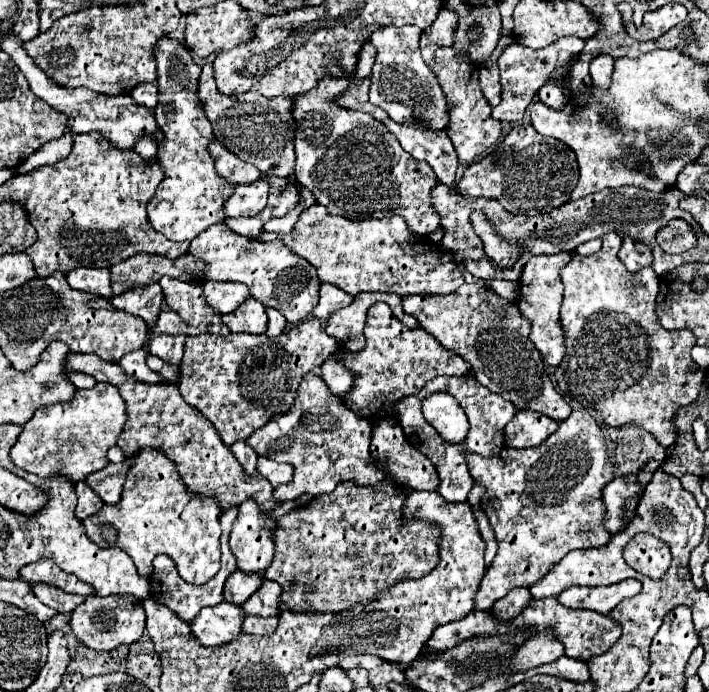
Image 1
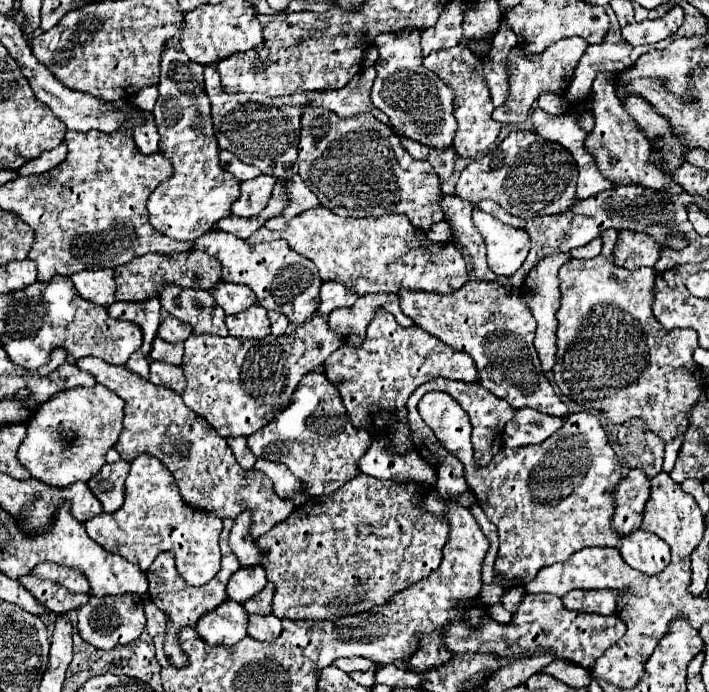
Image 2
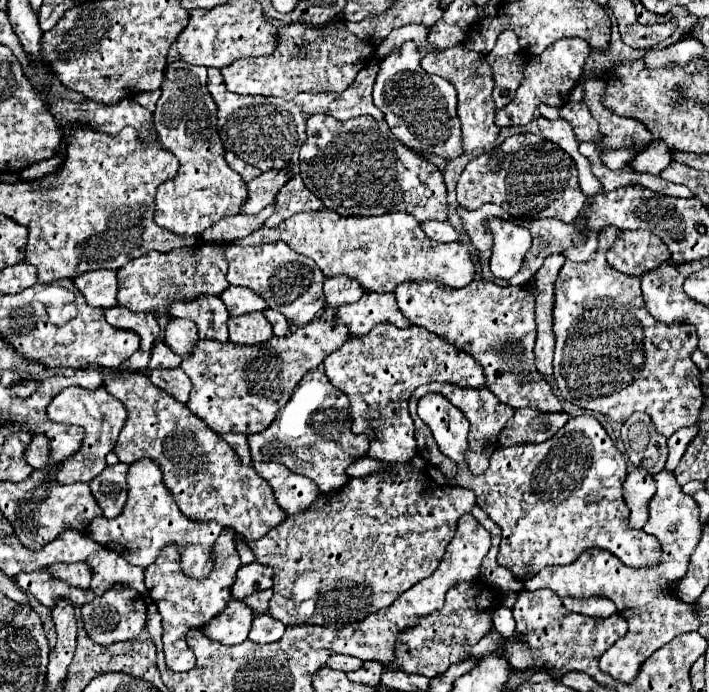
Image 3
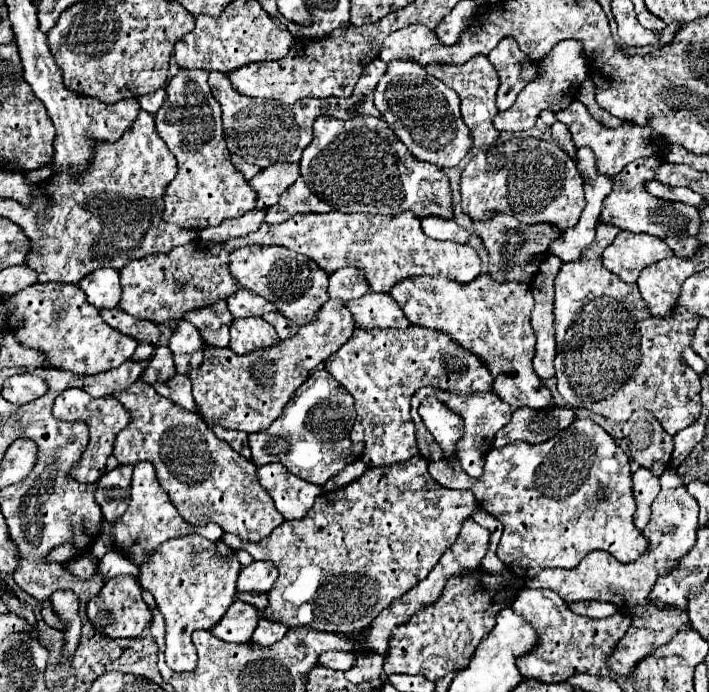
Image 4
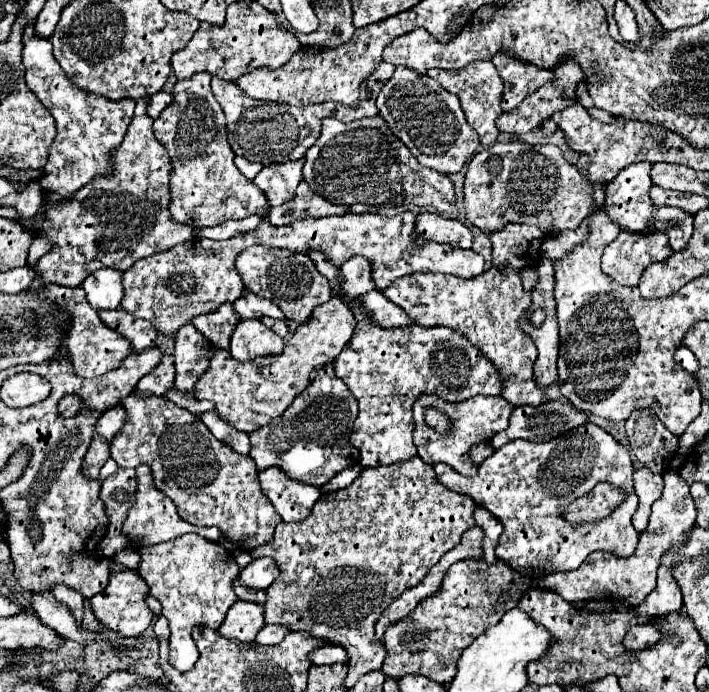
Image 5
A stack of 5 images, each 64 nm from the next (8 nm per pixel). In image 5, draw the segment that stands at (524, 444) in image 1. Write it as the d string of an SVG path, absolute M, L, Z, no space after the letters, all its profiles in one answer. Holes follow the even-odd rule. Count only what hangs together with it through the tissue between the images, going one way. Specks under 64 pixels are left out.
M548 400L540 406L518 406L510 416L510 426L497 433L490 445L498 449L516 438L530 442L548 442L574 426L584 424L588 418L584 412L560 400Z

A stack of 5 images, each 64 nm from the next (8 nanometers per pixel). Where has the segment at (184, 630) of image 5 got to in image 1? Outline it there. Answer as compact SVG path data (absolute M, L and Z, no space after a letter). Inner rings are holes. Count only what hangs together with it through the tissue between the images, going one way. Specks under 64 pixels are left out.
M230 508L228 512L222 512L222 516L220 516L220 524L222 524L222 536L220 536L220 544L222 544L222 566L220 566L218 574L216 574L212 580L208 580L208 582L202 584L202 586L188 584L188 582L178 574L176 564L172 562L170 556L156 556L156 558L154 558L154 572L152 572L152 576L150 576L152 598L158 600L158 602L162 602L162 604L166 604L170 610L174 610L174 612L176 612L182 620L186 620L186 622L194 620L194 616L196 616L204 606L216 606L216 604L220 604L220 602L224 600L224 596L222 596L222 586L224 586L226 578L228 578L232 572L236 572L236 558L232 556L232 550L230 550L230 546L228 546L230 528L232 528L236 516L238 516L238 508Z

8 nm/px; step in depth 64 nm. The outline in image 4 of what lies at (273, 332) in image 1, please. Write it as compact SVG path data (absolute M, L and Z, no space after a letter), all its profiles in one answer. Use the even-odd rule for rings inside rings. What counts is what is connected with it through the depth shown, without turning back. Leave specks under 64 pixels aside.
M268 312L262 316L266 322L270 322L280 338L288 338L290 336L290 328L288 328L288 320L280 314L280 312Z

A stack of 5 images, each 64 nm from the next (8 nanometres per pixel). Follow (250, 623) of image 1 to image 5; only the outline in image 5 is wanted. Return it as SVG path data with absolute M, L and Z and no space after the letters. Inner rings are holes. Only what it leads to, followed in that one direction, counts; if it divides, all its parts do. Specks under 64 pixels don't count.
M266 624L258 636L256 636L256 644L264 644L264 646L270 646L270 644L280 644L282 638L286 636L288 628L282 626L282 624Z

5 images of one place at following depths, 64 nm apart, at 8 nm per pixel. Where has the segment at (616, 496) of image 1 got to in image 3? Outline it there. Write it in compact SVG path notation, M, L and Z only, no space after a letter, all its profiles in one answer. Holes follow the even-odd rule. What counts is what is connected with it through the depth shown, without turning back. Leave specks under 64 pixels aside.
M634 468L624 480L624 502L628 504L628 526L642 528L648 520L648 502L654 496L654 480L644 468Z

